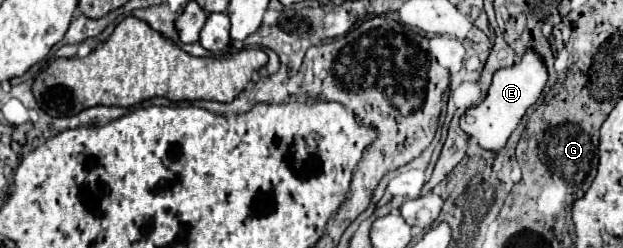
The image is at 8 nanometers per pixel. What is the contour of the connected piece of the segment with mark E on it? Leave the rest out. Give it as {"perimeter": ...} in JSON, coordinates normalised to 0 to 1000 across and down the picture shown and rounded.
{"perimeter":[[[846,198],[830,254],[795,286],[778,399],[740,464],[740,480],[737,480],[740,520],[753,552],[766,560],[766,577],[775,601],[801,609],[814,577],[814,560],[827,528],[827,512],[833,504],[843,448],[868,391],[878,319],[881,319],[881,302],[878,302],[872,230],[859,198]]]}

